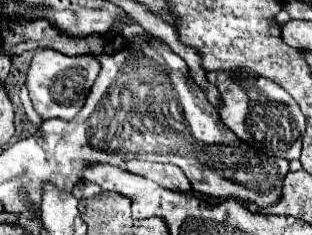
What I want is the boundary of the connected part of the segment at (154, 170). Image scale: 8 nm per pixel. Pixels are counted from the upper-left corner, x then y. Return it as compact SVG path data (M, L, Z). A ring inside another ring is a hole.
M128 161L126 163L128 171L134 175L142 175L146 179L152 179L168 189L178 189L178 191L190 191L190 183L186 175L170 163L146 163L146 161Z

